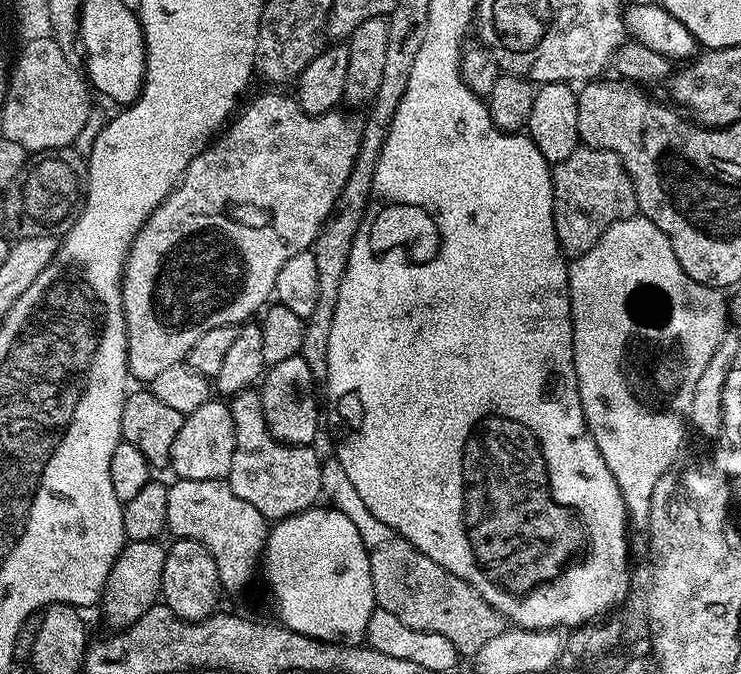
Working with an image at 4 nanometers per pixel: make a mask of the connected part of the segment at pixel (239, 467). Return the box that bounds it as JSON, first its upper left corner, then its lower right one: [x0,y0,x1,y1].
[226,391,322,522]

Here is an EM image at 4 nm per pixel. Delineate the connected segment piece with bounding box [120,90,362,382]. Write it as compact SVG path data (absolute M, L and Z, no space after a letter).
M280 90L270 91L274 92L268 92L265 96L256 96L244 109L241 107L240 117L238 112L235 119L205 147L203 152L192 157L179 180L176 181L172 193L148 215L148 221L141 226L136 237L132 239L132 245L128 248L128 257L124 259L124 274L120 277L120 289L128 335L128 370L135 379L137 376L140 380L151 382L162 373L162 370L181 363L187 357L190 346L194 346L194 342L198 342L198 338L206 330L239 326L251 317L248 316L251 312L259 313L273 299L278 270L282 268L286 258L311 249L320 227L332 212L338 194L342 194L342 186L346 184L346 178L350 176L350 170L358 154L361 117L347 116L346 113L340 112L341 110L311 116L300 109L300 103L291 95L283 96Z

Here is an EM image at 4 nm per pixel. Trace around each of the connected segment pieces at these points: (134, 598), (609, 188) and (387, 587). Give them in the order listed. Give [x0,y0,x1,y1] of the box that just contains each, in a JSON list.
[[102,540,165,629],[552,146,637,258],[370,538,506,657]]

